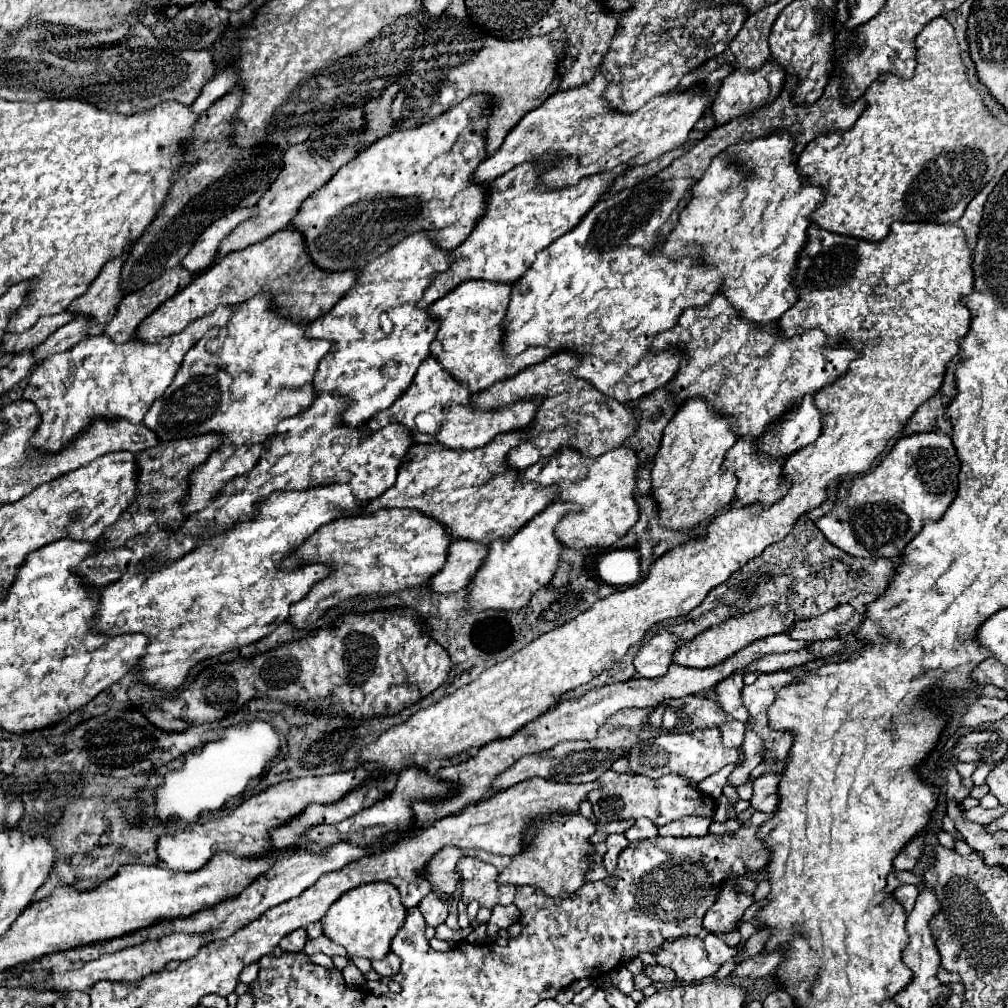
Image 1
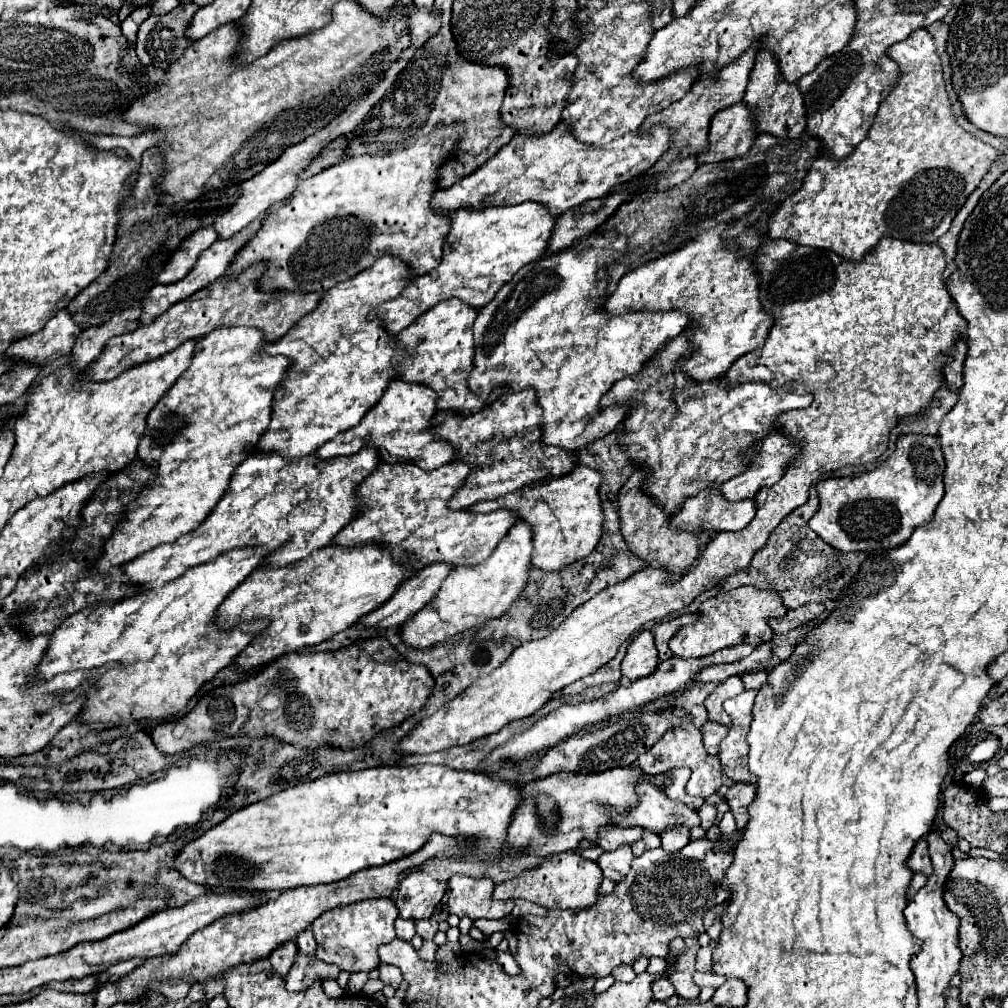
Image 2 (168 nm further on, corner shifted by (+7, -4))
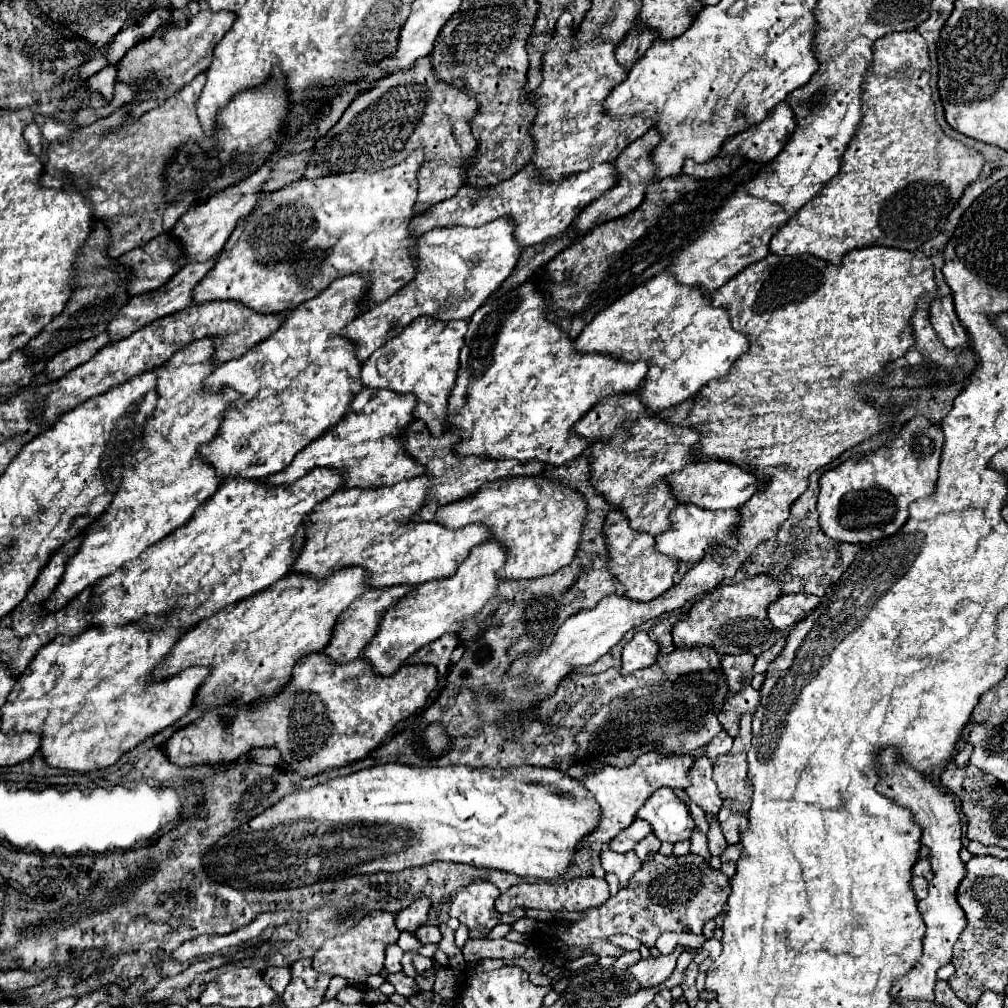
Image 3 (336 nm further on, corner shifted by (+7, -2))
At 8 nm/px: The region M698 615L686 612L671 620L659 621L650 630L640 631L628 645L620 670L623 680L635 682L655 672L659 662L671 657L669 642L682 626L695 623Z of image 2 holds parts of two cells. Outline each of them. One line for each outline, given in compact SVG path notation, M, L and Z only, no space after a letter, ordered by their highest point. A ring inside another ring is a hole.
M686 612L686 614L684 613L676 618L674 617L666 622L659 621L653 625L652 628L650 628L660 661L667 660L671 657L669 642L671 638L673 638L673 635L675 635L676 632L682 628L682 626L695 623L696 620L698 620L698 615Z
M649 629L640 631L628 645L626 652L620 670L623 680L627 682L635 682L639 678L650 676L659 665L657 647Z

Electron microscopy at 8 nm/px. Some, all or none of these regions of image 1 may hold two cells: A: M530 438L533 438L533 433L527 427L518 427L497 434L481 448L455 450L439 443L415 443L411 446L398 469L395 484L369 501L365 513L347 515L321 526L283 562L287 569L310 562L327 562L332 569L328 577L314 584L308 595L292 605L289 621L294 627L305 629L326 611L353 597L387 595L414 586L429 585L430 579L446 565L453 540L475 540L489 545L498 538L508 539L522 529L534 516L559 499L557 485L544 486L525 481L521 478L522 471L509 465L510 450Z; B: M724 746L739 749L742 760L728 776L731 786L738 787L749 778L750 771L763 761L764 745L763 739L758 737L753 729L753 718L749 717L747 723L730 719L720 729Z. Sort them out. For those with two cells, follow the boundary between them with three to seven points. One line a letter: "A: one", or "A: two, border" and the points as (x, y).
A: two, border (365, 513), (381, 508), (413, 507), (437, 519), (446, 527), (453, 539)
B: two, border (745, 723), (744, 740), (741, 743), (740, 749)

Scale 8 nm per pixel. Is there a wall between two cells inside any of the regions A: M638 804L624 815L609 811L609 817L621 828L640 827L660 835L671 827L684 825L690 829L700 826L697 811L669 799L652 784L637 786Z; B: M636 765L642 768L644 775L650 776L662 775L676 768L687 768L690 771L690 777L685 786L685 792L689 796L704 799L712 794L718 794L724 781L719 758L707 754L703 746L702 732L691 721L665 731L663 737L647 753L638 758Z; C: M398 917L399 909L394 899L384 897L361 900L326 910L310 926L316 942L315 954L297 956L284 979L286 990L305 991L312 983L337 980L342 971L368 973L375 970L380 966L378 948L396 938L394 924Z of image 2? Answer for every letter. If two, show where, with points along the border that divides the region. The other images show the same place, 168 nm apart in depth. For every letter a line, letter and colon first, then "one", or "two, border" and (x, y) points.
A: one
B: one
C: two, border (313, 956), (328, 963), (342, 970)

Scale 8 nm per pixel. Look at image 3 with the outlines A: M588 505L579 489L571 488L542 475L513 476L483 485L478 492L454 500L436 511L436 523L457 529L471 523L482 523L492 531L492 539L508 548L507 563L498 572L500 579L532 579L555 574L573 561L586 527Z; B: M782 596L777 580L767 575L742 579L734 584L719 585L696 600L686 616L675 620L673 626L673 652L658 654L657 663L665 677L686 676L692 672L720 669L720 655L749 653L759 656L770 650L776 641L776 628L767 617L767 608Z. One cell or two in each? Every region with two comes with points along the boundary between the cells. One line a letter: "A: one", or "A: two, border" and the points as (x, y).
A: one
B: two, border (674, 649), (709, 646), (719, 655)

